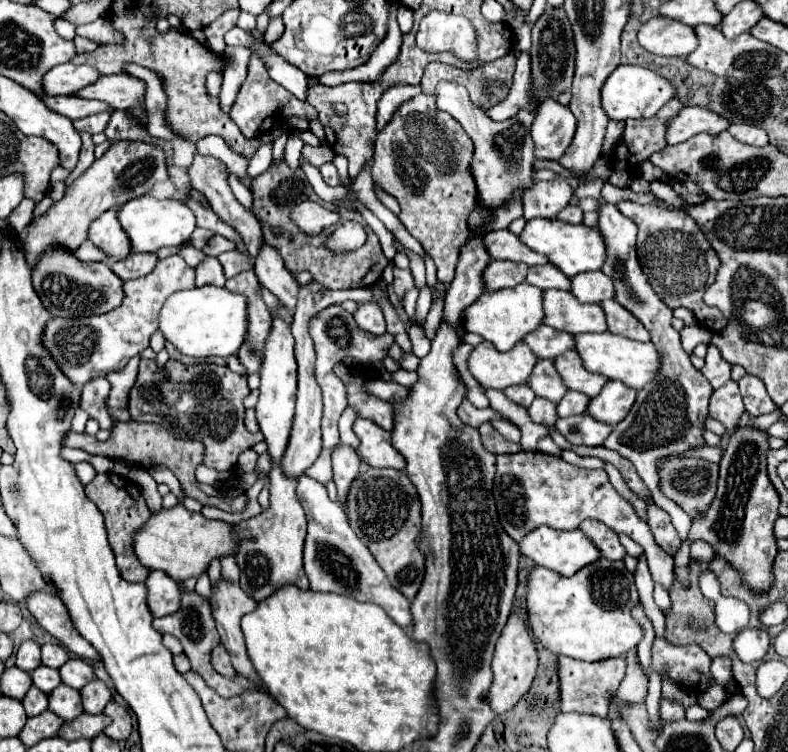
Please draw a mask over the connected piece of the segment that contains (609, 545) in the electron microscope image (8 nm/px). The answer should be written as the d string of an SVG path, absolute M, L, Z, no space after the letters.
M587 519L585 523L581 523L581 529L585 535L589 535L589 539L593 539L595 547L601 551L603 557L607 559L623 559L625 555L625 547L619 543L619 537L613 529L605 527L605 523L595 521L595 519Z

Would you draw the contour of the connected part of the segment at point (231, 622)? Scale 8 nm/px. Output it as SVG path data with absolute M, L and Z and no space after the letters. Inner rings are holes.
M221 579L217 585L211 587L209 603L213 609L217 631L221 635L221 643L227 649L227 653L231 655L231 663L233 663L235 671L245 675L247 679L251 679L253 683L257 683L261 687L261 679L255 675L255 669L247 657L247 649L245 649L241 625L239 625L241 617L245 613L251 613L257 607L255 599L245 595L245 591L241 591L239 583Z

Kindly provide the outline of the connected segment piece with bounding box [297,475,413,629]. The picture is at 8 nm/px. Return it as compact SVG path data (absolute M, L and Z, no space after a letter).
M305 475L299 477L297 497L305 509L307 523L309 523L307 537L305 537L305 553L303 553L309 587L313 591L329 591L329 593L339 593L357 601L375 603L397 625L401 625L403 629L411 629L413 615L409 611L409 601L389 583L385 571L377 565L373 555L369 555L369 549L357 539L357 535L347 523L345 513L341 511L341 505L333 503L327 497L327 491L319 481Z

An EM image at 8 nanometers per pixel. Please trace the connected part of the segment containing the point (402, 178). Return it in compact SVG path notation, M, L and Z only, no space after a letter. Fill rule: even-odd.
M417 95L405 101L377 135L377 157L373 163L373 181L385 193L397 197L401 205L401 223L407 231L427 249L437 265L437 279L443 283L451 283L459 259L459 251L465 241L471 237L471 229L467 225L469 215L477 207L477 187L469 173L469 163L473 157L473 141L451 115L439 111L435 107L435 99L427 95Z

